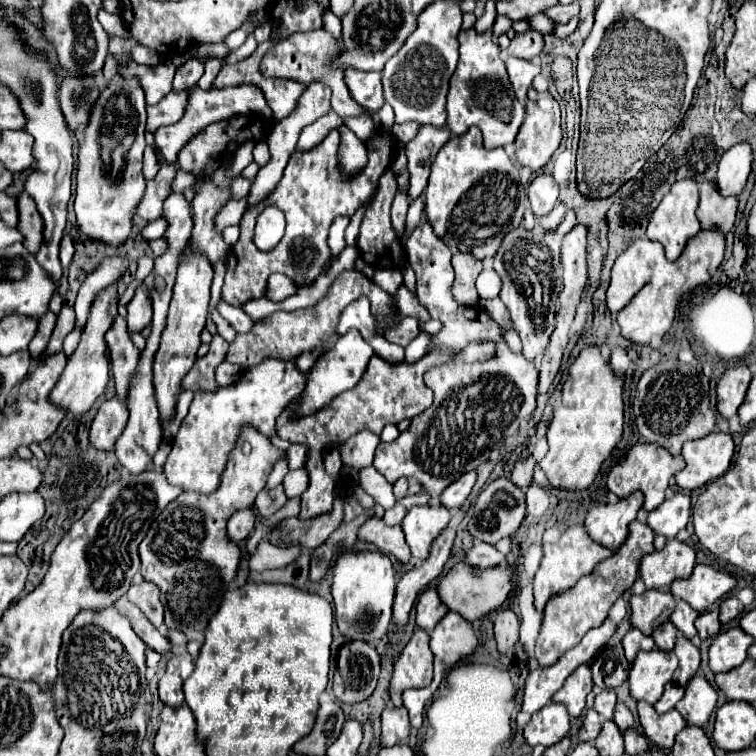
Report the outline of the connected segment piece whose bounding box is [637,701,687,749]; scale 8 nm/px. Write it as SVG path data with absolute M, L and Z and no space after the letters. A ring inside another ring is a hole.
M645 701L637 703L637 713L639 713L639 721L643 725L647 739L653 741L661 749L669 749L673 745L675 735L687 725L677 709L665 713L665 715L659 715L655 711L655 707Z

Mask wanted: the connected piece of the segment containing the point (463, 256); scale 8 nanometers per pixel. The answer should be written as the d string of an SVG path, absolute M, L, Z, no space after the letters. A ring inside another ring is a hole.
M455 253L453 269L455 269L453 297L461 305L475 305L479 301L479 295L475 289L475 279L481 273L481 261L469 257L469 253Z

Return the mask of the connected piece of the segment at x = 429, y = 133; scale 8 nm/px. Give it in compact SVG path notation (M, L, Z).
M421 125L415 139L405 145L407 169L409 169L409 199L415 201L427 187L429 167L437 151L449 141L451 131L447 127L437 129L431 125Z

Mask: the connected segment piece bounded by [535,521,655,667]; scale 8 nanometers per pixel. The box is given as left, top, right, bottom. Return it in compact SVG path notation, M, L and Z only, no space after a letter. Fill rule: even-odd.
M633 521L629 525L629 537L621 545L619 551L615 551L609 559L601 561L595 567L595 571L591 575L579 579L575 587L561 593L559 597L553 597L547 603L545 617L543 617L543 627L541 627L541 633L537 637L537 645L535 645L535 657L537 657L541 667L553 665L565 651L575 647L589 629L599 627L607 619L607 613L609 613L611 605L637 579L639 559L653 551L653 539L655 539L655 533L647 525L643 525L639 521Z

